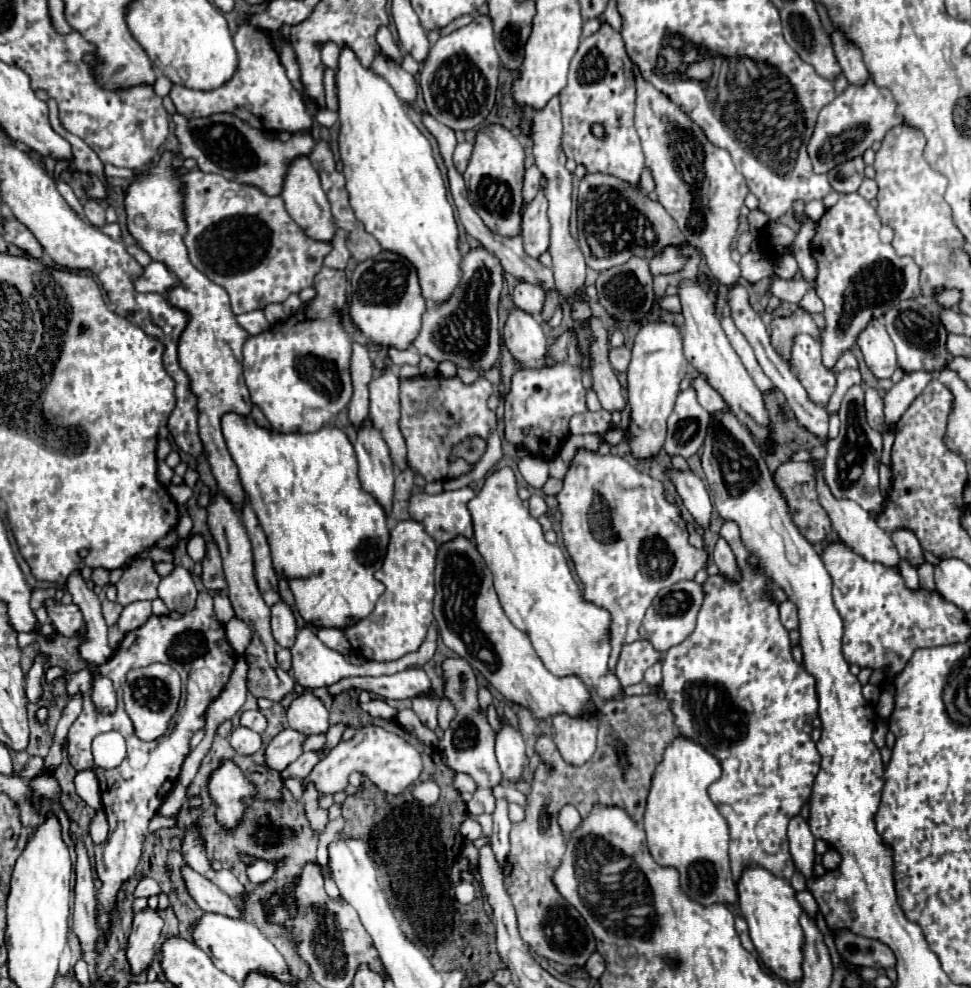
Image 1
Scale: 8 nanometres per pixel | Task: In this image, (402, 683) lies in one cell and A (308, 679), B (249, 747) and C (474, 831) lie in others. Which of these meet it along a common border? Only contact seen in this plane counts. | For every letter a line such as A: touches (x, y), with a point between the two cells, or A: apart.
A: touches (374, 675)
B: apart
C: apart

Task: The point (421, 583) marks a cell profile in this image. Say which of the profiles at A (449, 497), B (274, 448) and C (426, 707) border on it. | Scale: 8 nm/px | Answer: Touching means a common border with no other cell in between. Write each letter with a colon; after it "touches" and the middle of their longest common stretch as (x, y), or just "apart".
A: touches (425, 530)
B: touches (377, 580)
C: apart

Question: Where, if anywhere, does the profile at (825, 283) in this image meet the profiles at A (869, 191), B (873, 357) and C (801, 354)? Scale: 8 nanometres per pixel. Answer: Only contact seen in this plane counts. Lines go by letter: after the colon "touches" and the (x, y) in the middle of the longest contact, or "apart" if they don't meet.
A: touches (863, 197)
B: touches (865, 329)
C: touches (821, 357)

